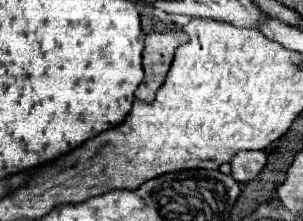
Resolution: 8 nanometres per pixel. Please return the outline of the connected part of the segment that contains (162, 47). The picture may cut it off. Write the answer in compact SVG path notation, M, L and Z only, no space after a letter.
M171 31L171 33L149 33L145 37L145 51L143 51L143 69L145 79L135 91L135 99L139 101L153 101L157 89L163 85L165 75L171 67L175 49L187 43L187 33Z

